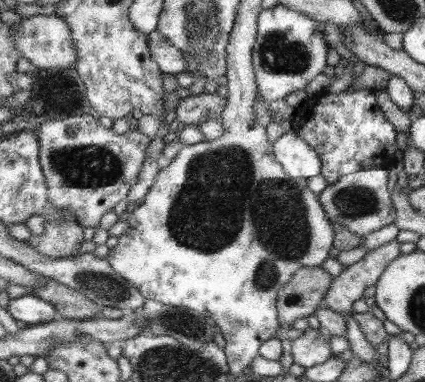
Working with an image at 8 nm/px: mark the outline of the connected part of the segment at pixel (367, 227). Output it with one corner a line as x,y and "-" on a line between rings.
372,167
340,177
334,184
326,185
318,194
319,202
328,220
342,225
352,234
361,237
394,222
394,208
386,188
386,169

